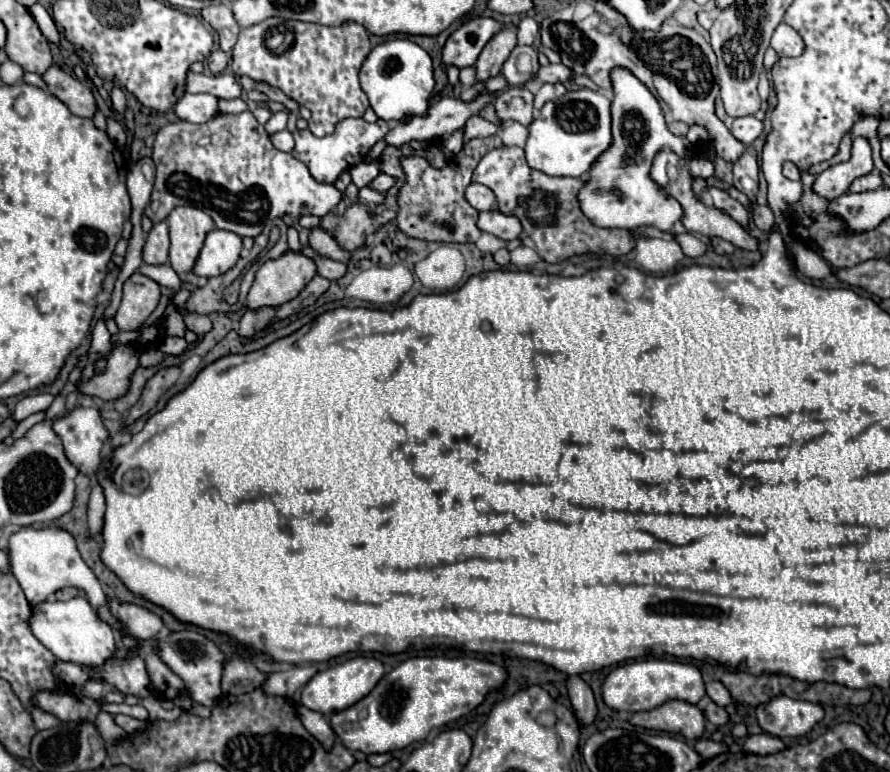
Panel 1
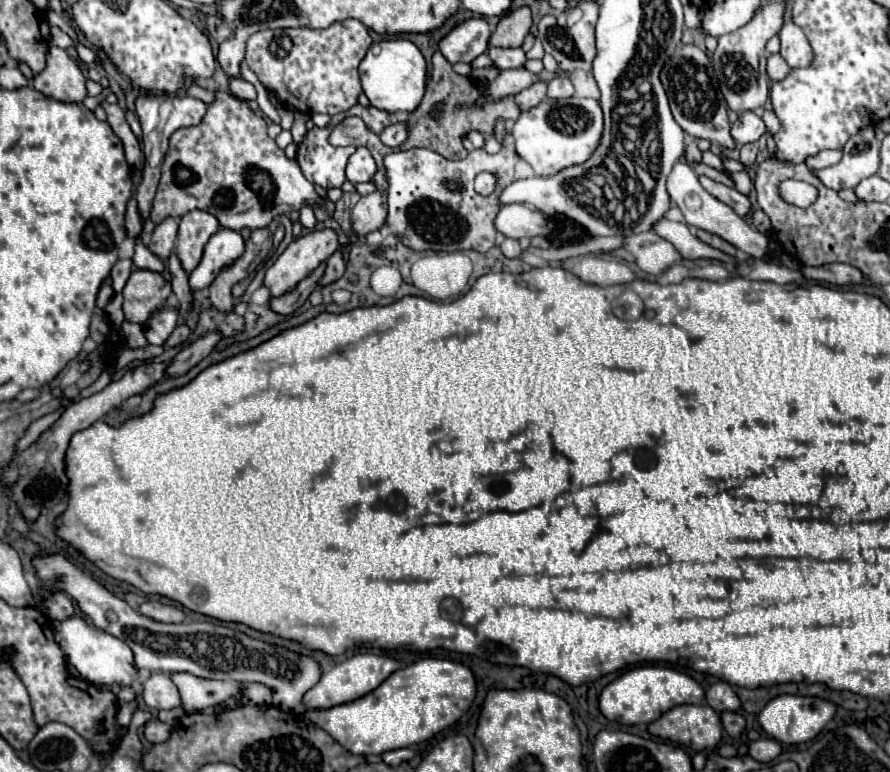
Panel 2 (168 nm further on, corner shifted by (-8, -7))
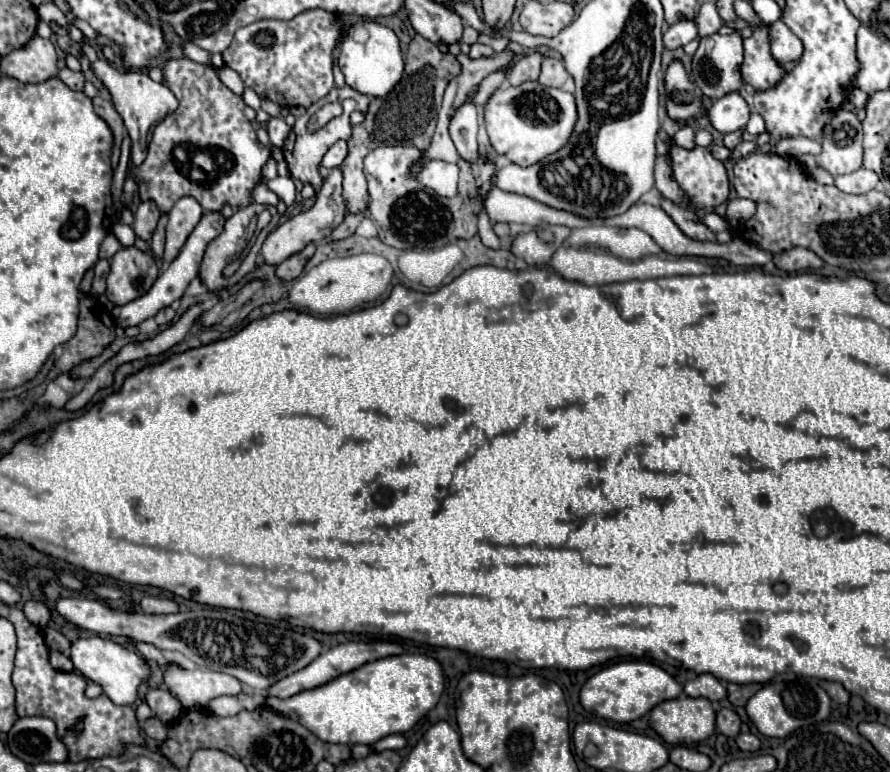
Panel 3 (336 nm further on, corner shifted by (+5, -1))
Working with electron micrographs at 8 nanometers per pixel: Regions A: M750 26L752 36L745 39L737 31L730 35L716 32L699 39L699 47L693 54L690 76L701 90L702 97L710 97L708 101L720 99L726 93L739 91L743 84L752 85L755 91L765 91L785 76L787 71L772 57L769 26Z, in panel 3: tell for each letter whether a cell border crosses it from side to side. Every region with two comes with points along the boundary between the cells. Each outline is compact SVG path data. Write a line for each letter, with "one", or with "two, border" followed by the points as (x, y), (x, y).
A: two, border (743, 39), (743, 58), (739, 64), (739, 73), (743, 83)

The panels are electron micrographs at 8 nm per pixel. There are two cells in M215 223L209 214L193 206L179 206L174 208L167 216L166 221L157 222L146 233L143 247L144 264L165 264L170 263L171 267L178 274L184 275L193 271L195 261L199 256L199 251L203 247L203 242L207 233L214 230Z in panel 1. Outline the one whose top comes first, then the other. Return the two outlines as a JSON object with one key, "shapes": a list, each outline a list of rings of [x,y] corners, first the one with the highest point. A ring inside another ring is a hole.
{"shapes":[[[[179,206],[167,216],[170,247],[168,261],[178,274],[193,271],[207,233],[215,223],[209,214],[193,206]]],[[[167,221],[157,222],[146,233],[143,247],[144,264],[165,264],[168,263],[170,247],[169,225]]]]}

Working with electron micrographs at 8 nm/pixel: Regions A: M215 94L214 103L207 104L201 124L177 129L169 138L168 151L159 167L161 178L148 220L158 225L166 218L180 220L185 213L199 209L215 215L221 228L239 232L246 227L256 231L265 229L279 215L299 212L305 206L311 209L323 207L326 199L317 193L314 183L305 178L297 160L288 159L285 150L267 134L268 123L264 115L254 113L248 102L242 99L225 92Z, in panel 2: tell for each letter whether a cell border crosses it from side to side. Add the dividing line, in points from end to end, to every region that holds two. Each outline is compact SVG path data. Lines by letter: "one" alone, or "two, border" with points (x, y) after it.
A: one

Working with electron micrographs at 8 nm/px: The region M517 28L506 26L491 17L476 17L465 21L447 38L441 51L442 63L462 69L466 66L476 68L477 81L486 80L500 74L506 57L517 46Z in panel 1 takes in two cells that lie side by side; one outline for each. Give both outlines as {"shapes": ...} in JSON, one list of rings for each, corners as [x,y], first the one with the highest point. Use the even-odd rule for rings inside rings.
{"shapes":[[[[476,17],[465,21],[447,38],[441,51],[442,63],[462,69],[474,66],[479,53],[504,24],[491,17]]],[[[504,25],[499,32],[493,33],[475,62],[477,81],[485,83],[489,78],[500,74],[506,57],[517,45],[517,28],[514,25]]]]}

